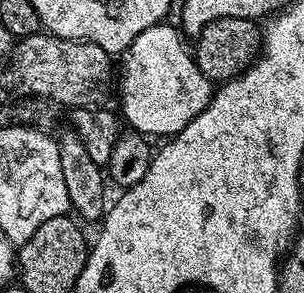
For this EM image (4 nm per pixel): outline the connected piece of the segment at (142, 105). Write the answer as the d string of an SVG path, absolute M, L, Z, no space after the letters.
M160 24L158 26L154 26L153 28L145 28L145 32L141 32L141 36L137 36L137 40L133 40L133 44L129 44L129 48L123 51L121 55L121 61L123 61L123 75L118 75L117 78L117 98L119 94L119 102L123 105L123 114L122 117L125 119L127 117L127 122L132 131L138 132L144 136L152 136L151 134L167 134L163 136L174 136L179 134L185 128L185 124L189 124L189 120L193 120L196 116L203 111L208 104L211 102L211 96L213 93L213 83L210 78L204 76L201 72L201 68L197 68L197 64L195 63L192 51L189 49L188 43L187 46L182 42L184 39L181 37L180 31L178 29L175 30L171 26L167 26L168 24Z

